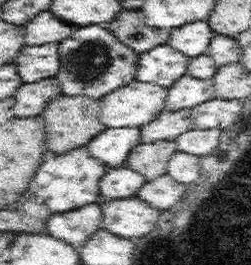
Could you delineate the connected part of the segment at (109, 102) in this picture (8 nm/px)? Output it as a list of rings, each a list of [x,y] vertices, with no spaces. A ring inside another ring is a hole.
[[[131,81],[99,99],[98,119],[107,128],[141,128],[166,110],[168,91],[165,86]]]

